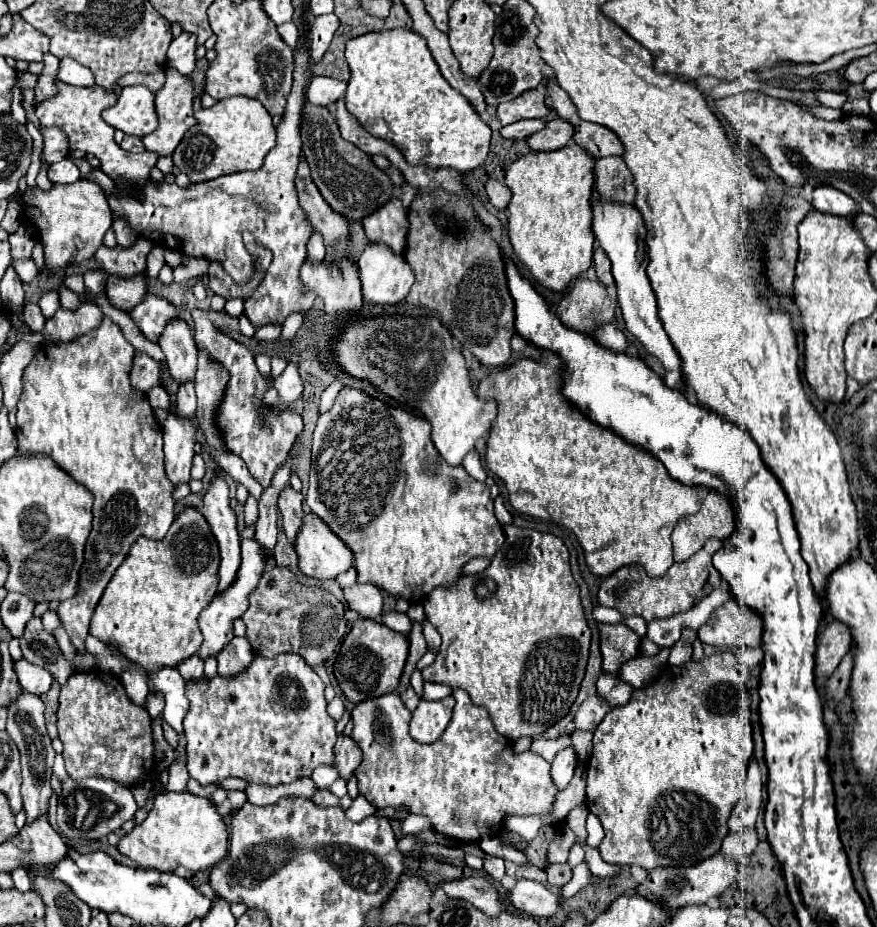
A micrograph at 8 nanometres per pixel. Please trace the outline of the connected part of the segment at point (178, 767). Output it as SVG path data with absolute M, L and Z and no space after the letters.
M180 738L180 744L176 748L176 758L169 767L169 780L166 784L166 790L170 792L181 792L188 786L188 770L186 770L186 757L184 750L184 740Z

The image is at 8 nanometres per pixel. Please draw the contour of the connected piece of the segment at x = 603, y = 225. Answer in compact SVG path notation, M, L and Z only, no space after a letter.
M592 202L594 210L594 236L600 240L600 246L608 254L612 262L612 274L618 288L618 302L624 312L626 328L646 346L650 354L654 354L664 368L664 384L670 388L686 388L686 380L682 378L682 358L678 358L678 352L674 350L674 344L670 342L668 334L662 328L662 322L658 318L658 304L656 294L652 290L652 284L646 276L648 266L648 252L646 252L646 228L644 220L638 214L634 206L626 204L614 204L614 202Z

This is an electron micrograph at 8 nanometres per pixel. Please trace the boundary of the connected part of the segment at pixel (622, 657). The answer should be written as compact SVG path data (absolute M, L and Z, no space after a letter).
M600 624L600 650L604 668L616 670L640 652L640 638L624 624Z

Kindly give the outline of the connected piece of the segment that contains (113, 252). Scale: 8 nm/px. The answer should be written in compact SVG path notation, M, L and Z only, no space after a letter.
M138 238L138 242L130 248L122 248L122 246L114 246L114 248L106 248L102 246L96 254L94 260L100 268L104 268L108 274L116 274L116 276L134 276L144 272L146 268L146 256L152 248L152 242L148 238Z

